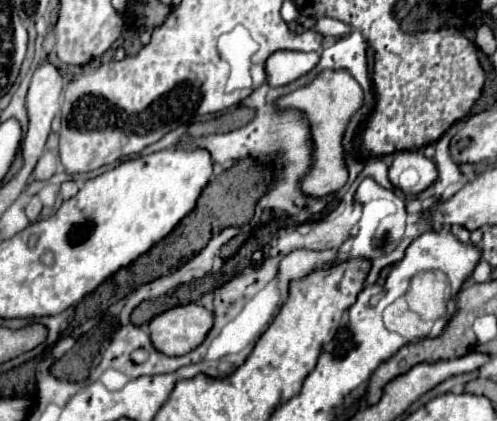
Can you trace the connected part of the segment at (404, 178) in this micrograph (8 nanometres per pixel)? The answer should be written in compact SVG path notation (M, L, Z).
M403 150L393 154L389 166L389 180L393 188L399 188L405 194L419 194L431 186L437 178L437 168L433 160L425 158L417 150Z

